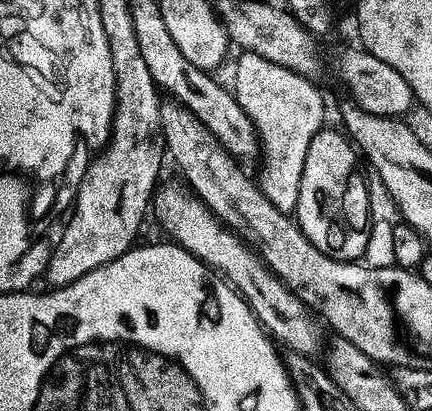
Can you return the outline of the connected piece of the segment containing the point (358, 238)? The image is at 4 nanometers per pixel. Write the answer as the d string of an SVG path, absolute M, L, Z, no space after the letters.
M323 128L318 131L316 136L312 136L312 144L308 144L308 156L304 156L304 172L300 176L300 194L298 196L298 203L294 205L293 217L298 223L299 229L302 230L307 240L320 248L320 252L324 252L328 256L332 256L341 262L352 262L361 259L366 252L366 245L368 244L368 236L370 235L370 227L372 225L372 217L370 218L370 190L366 187L366 178L358 171L358 162L360 163L360 154L353 142L341 129L329 130Z

